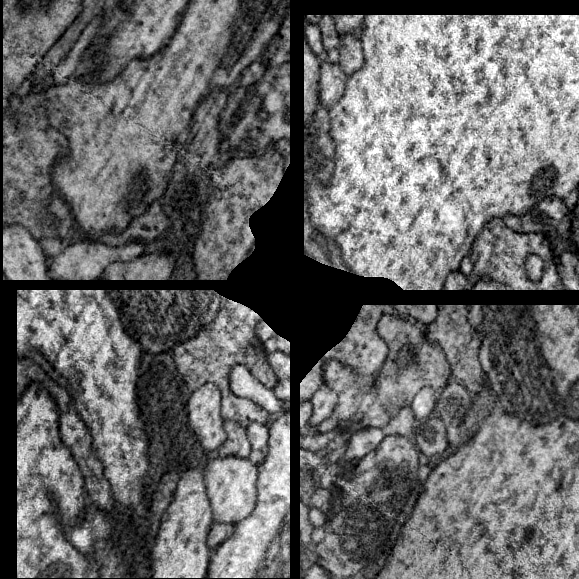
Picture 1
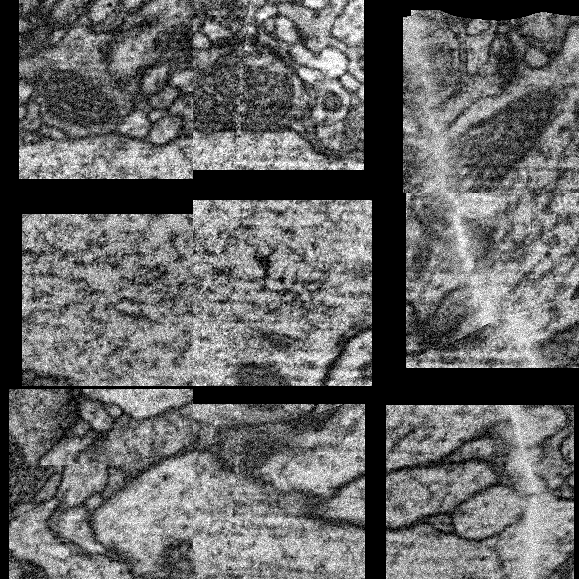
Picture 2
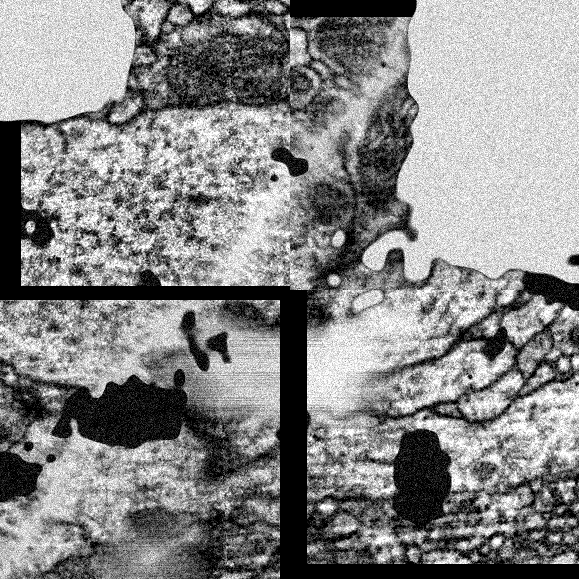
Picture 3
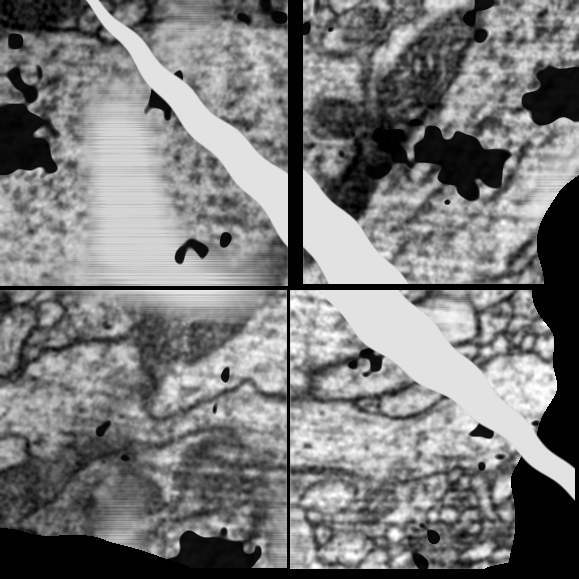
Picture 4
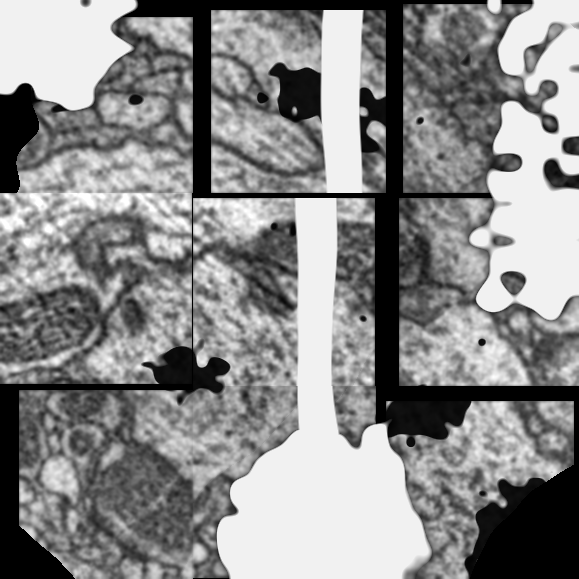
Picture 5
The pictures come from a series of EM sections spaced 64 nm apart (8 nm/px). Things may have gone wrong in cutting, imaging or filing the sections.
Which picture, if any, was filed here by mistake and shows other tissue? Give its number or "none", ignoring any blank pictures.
none

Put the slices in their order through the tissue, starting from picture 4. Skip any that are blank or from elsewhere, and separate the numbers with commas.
4, 3, 5, 2, 1

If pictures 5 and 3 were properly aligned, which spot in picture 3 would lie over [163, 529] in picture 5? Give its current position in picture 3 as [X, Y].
[204, 54]

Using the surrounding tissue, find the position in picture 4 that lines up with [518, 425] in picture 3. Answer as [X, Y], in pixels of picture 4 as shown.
[439, 423]

